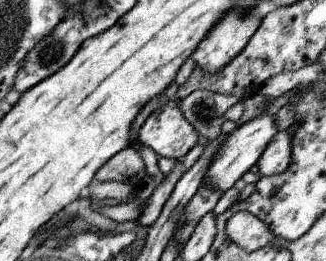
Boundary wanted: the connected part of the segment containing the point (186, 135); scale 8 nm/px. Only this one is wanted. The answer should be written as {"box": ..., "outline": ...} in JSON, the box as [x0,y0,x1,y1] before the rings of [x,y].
{"box":[138,103,200,159],"outline":[[[166,103],[146,118],[138,134],[140,144],[150,147],[158,158],[183,159],[186,153],[198,143],[200,134],[184,117],[182,110]]]}

